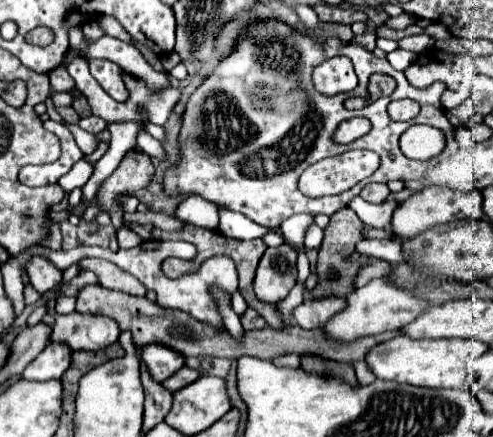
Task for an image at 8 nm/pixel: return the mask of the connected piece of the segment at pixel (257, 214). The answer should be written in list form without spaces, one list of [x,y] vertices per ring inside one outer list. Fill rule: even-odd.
[[[266,21],[252,23],[248,31],[242,35],[236,49],[238,49],[236,53],[224,59],[208,75],[208,79],[194,91],[186,105],[184,123],[180,131],[182,163],[176,165],[174,169],[168,169],[164,177],[164,187],[168,195],[196,193],[220,207],[230,207],[234,211],[244,213],[258,225],[274,227],[280,225],[284,219],[292,217],[294,213],[332,215],[338,209],[346,207],[350,199],[372,181],[386,183],[392,179],[400,179],[406,188],[417,191],[418,189],[413,189],[413,181],[418,178],[424,181],[424,173],[432,165],[436,165],[436,157],[428,161],[414,161],[402,155],[398,139],[414,123],[434,125],[446,133],[446,147],[442,151],[444,157],[458,151],[458,141],[454,137],[456,129],[448,121],[444,107],[440,103],[446,85],[434,83],[426,89],[414,89],[412,85],[408,85],[404,73],[396,71],[388,63],[388,59],[378,59],[374,53],[366,51],[360,45],[338,41],[330,41],[324,45],[314,43],[314,39],[294,33],[284,23]],[[328,53],[352,59],[354,71],[360,79],[360,85],[353,91],[336,97],[324,97],[312,87],[310,79],[312,69],[320,65],[324,59],[328,59]],[[374,73],[392,75],[398,83],[396,91],[388,97],[381,97],[376,103],[360,111],[344,109],[346,99],[367,96],[368,79]],[[404,97],[416,99],[424,109],[424,115],[418,115],[408,123],[392,121],[386,113],[386,107],[390,101]],[[352,117],[370,119],[372,123],[370,133],[348,145],[332,141],[332,135],[338,129],[338,125]],[[260,149],[262,153],[256,153]],[[350,149],[370,149],[380,155],[382,163],[370,179],[360,181],[358,185],[343,192],[340,197],[312,199],[300,193],[298,177],[302,169],[306,169],[310,163],[320,161],[322,157],[332,157]]]

